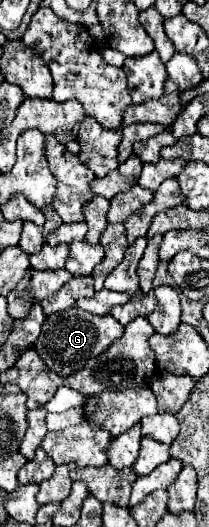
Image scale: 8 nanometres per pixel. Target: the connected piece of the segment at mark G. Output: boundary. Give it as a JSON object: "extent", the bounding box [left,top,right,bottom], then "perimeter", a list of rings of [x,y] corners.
{"extent":[34,306,124,376],"perimeter":[[[74,306],[62,312],[50,314],[46,318],[42,326],[42,334],[38,336],[38,342],[34,344],[34,348],[50,370],[54,370],[58,376],[70,376],[72,372],[80,370],[90,358],[96,358],[102,352],[106,352],[122,336],[122,332],[124,332],[124,326],[118,320],[114,320],[110,314],[96,316]]]}

